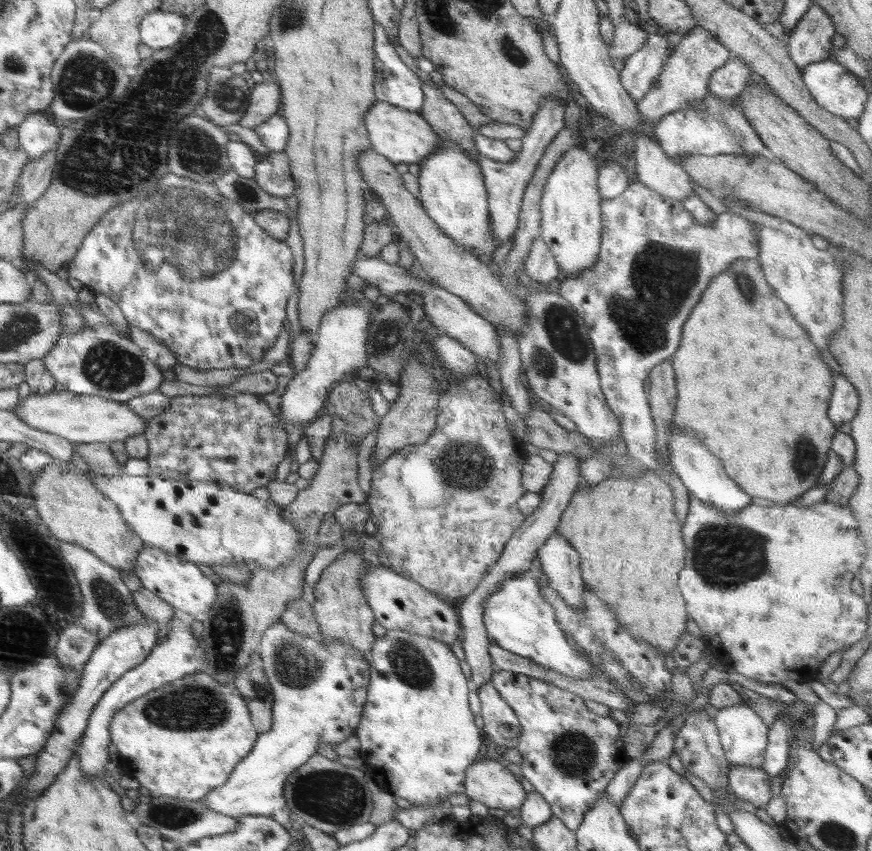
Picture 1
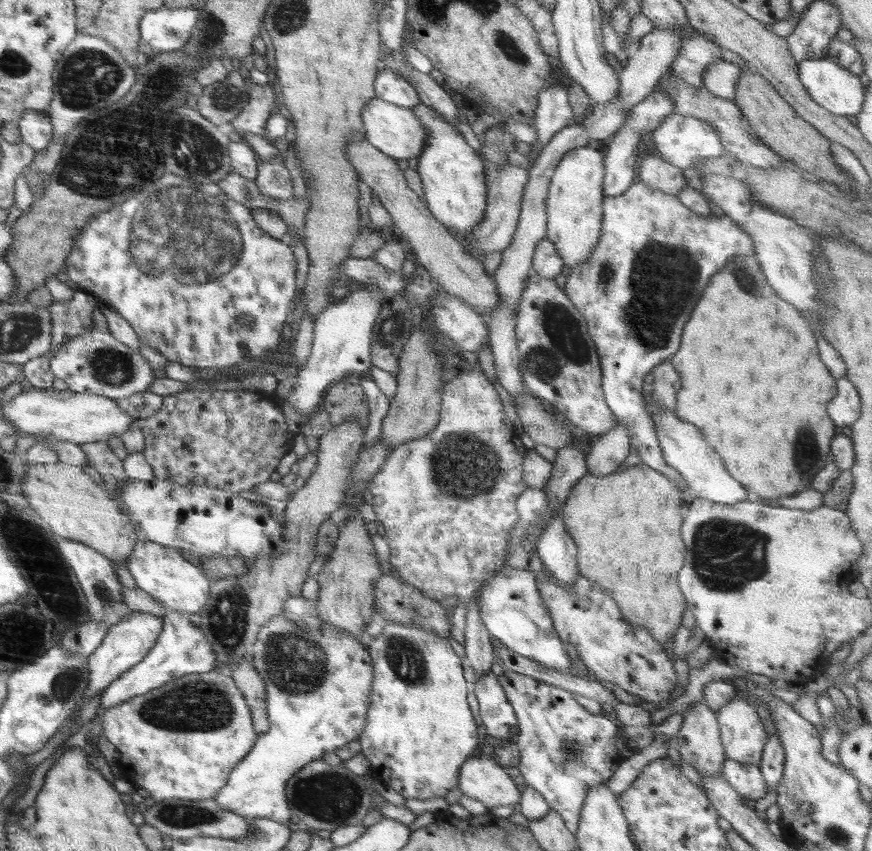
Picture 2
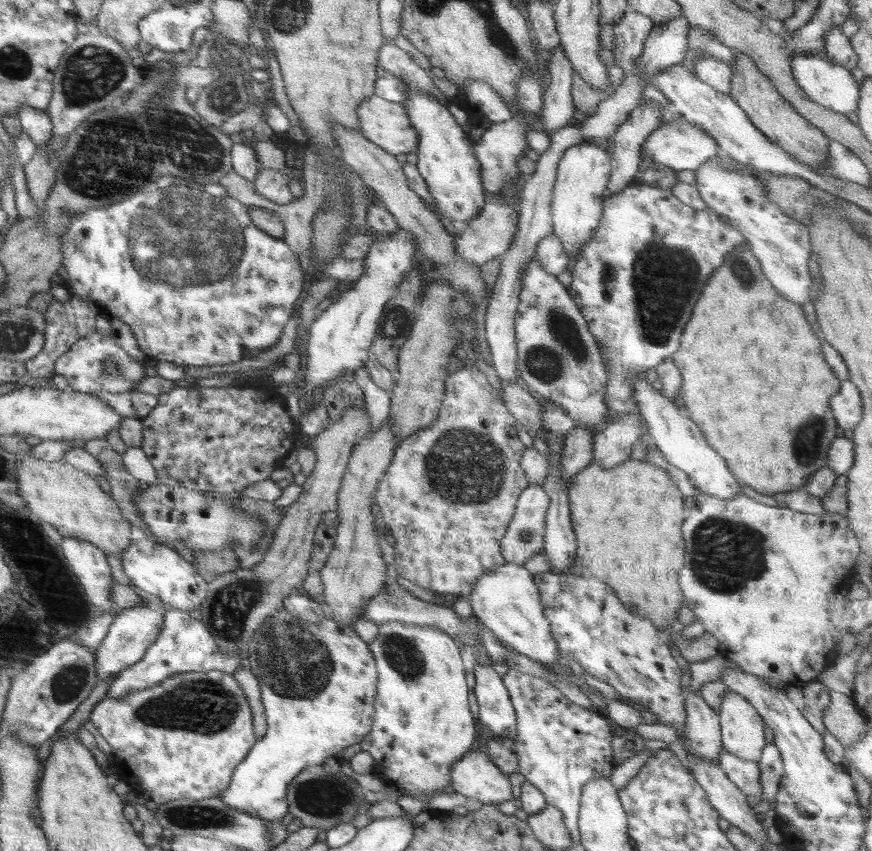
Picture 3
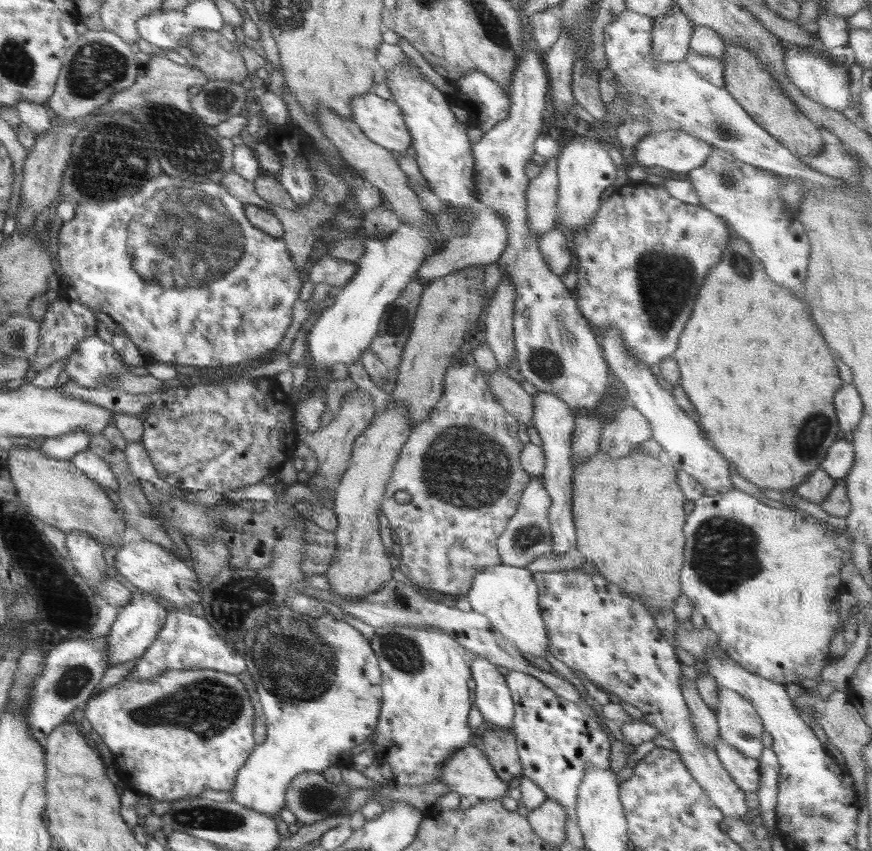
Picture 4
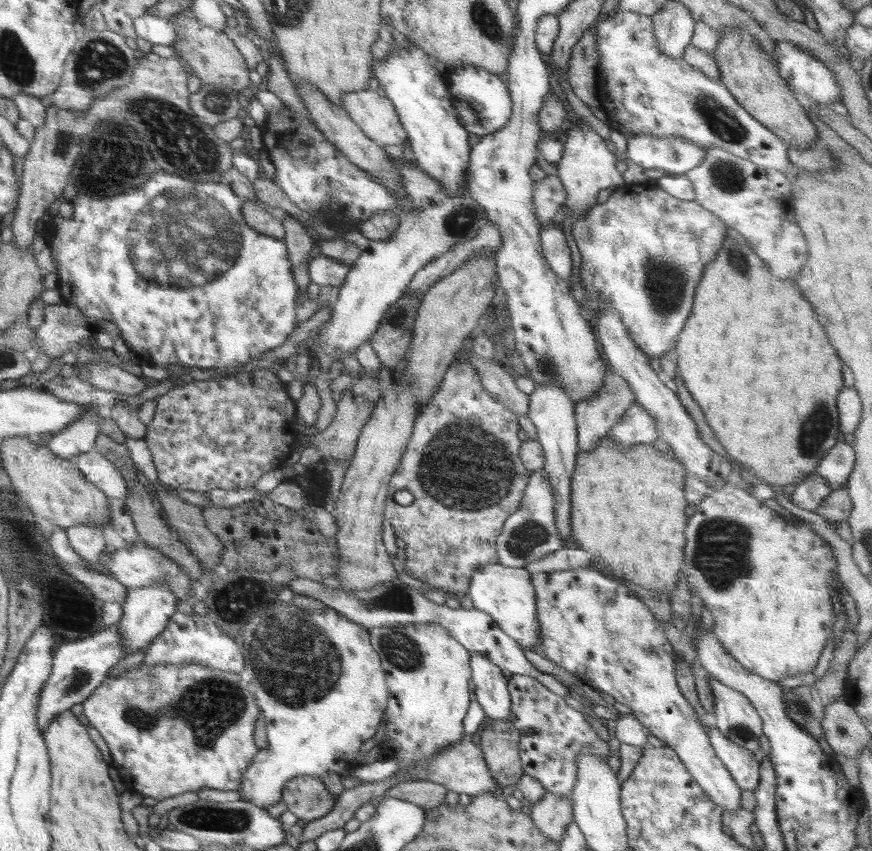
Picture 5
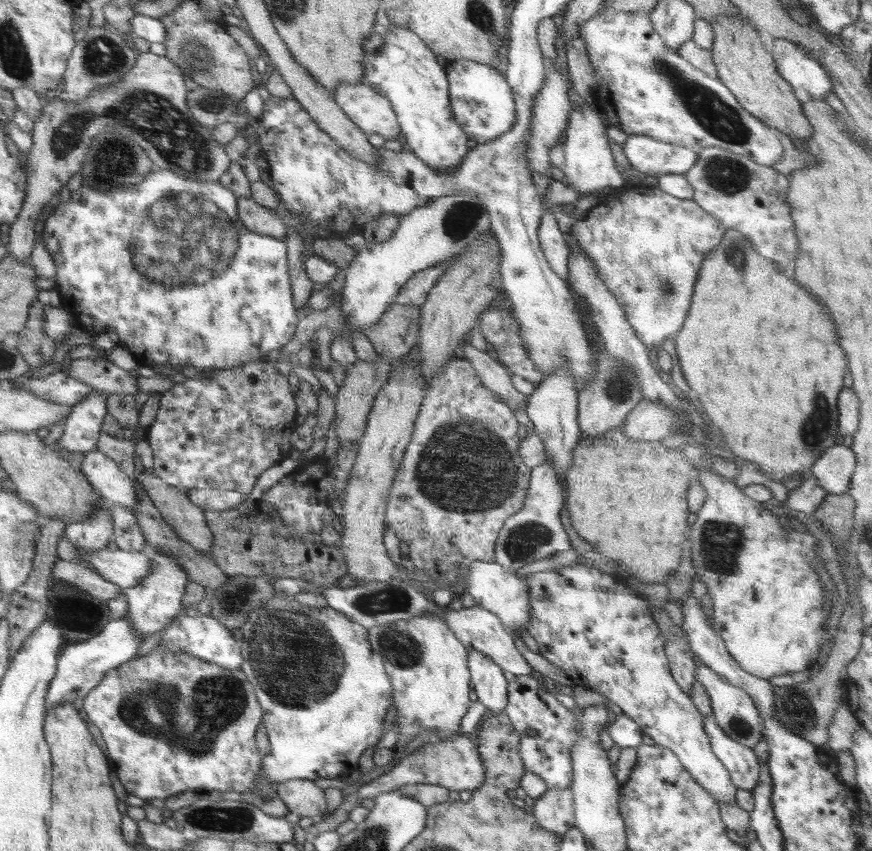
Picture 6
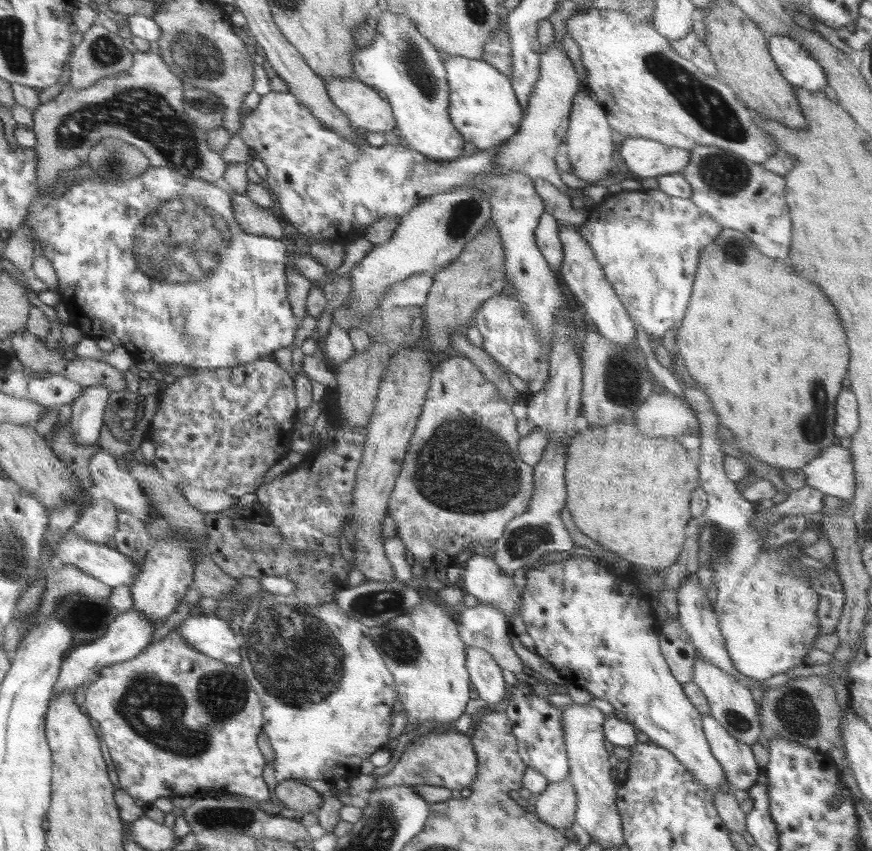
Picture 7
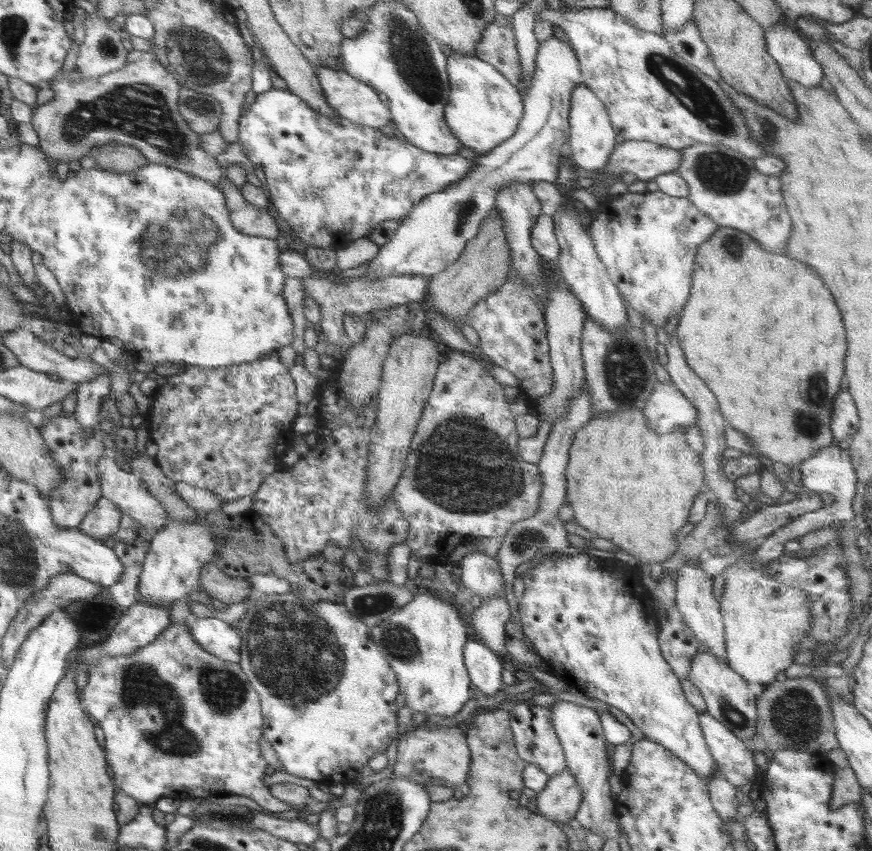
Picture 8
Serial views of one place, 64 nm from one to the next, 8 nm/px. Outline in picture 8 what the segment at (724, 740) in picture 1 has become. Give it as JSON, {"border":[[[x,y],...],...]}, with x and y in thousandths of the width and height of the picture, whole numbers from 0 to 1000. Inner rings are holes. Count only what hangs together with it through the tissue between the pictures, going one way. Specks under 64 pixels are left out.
{"border":[[[813,767],[798,769],[788,797],[805,816],[811,837],[825,846],[844,867],[856,870],[867,863],[868,818],[858,808],[856,801],[843,787],[828,779]]]}

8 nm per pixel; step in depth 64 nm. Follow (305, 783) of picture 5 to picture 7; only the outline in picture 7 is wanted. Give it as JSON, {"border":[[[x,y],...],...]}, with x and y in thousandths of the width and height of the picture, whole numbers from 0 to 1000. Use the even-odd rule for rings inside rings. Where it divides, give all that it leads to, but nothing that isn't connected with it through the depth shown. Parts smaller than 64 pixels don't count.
{"border":[[[320,915],[315,928],[317,935],[323,941],[327,949],[337,952],[341,957],[362,955],[370,946],[368,933],[342,915]]]}

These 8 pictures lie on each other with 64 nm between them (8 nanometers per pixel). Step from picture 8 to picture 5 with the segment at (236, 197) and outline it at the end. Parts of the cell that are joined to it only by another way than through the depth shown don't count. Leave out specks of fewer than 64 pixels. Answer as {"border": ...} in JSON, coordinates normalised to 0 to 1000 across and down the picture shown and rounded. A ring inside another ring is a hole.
{"border":[[[279,237],[276,250],[282,263],[289,267],[289,269],[322,282],[327,278],[323,256],[314,247],[302,240]]]}

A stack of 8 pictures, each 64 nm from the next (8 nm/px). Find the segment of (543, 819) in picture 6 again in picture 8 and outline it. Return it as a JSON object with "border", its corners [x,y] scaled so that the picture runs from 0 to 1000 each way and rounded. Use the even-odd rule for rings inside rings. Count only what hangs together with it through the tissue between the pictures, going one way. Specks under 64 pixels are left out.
{"border":[[[651,902],[630,914],[627,922],[617,932],[614,944],[616,954],[626,964],[643,971],[656,964],[666,944],[665,926],[658,910]]]}

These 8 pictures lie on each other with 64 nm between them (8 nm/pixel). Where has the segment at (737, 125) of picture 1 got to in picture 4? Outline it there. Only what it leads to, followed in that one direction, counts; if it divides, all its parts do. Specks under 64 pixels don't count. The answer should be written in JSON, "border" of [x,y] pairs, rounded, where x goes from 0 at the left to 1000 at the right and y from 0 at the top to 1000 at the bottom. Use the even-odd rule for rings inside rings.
{"border":[[[780,150],[745,155],[727,172],[727,184],[736,196],[757,195],[773,204],[790,204],[805,195],[819,175],[814,168]]]}

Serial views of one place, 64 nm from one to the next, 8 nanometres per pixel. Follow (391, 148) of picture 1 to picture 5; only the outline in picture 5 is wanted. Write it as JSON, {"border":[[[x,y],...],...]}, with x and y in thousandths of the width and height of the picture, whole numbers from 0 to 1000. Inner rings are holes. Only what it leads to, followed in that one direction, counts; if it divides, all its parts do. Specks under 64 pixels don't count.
{"border":[[[429,100],[411,107],[393,114],[393,128],[399,137],[428,166],[461,172],[468,161],[451,121],[435,113],[429,107]]]}

